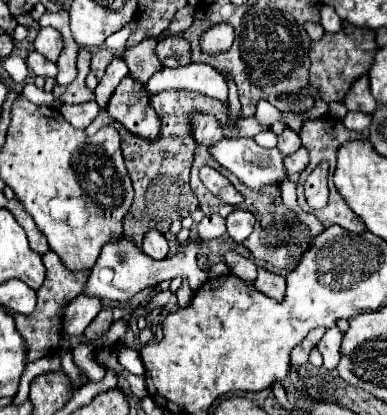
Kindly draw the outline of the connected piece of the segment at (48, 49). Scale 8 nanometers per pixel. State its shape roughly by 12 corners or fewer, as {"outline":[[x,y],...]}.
{"outline":[[44,27],[34,39],[34,49],[48,61],[62,51],[62,37],[56,29]]}

